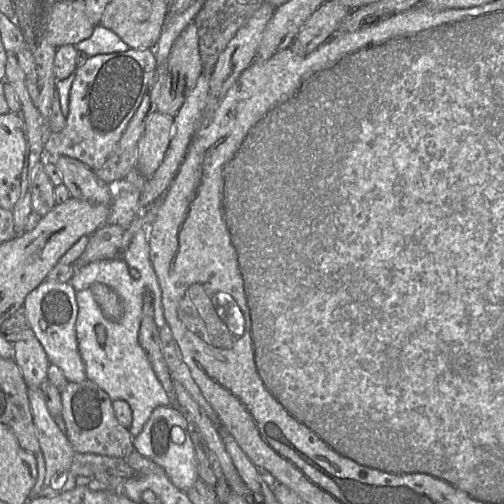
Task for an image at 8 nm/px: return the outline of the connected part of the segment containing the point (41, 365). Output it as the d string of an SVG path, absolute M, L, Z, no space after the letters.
M28 327L22 333L22 338L13 345L15 362L22 372L27 387L32 389L41 388L41 385L48 380L50 361L33 330Z

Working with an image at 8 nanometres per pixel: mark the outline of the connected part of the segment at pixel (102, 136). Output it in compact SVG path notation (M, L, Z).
M132 49L99 54L76 69L69 94L66 126L60 132L48 132L43 144L44 157L59 155L77 159L96 171L114 150L146 93L157 69L154 49Z

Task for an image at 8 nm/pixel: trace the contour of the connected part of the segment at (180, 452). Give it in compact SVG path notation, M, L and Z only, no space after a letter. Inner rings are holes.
M175 405L158 406L142 431L134 438L134 448L160 466L178 489L188 492L199 478L198 463L183 410Z

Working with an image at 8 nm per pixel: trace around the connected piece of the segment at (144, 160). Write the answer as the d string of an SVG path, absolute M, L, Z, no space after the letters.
M156 111L148 120L138 142L136 167L146 178L159 168L168 149L174 118Z

